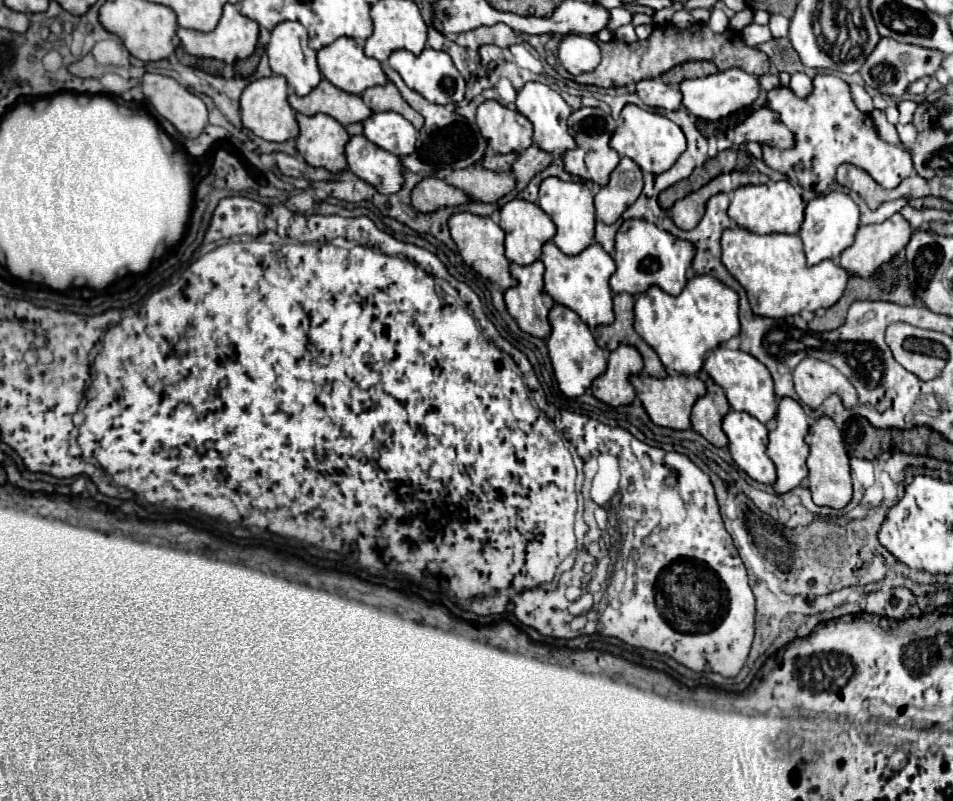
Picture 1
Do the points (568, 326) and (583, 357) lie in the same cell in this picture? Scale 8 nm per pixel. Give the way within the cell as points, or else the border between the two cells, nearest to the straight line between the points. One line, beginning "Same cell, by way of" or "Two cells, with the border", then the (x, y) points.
Same cell, by way of (585, 351)

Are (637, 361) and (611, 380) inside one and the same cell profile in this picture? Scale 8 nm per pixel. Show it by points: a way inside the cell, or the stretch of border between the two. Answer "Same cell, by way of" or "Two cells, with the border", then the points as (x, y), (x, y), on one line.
Same cell, by way of (623, 364), (615, 377)

